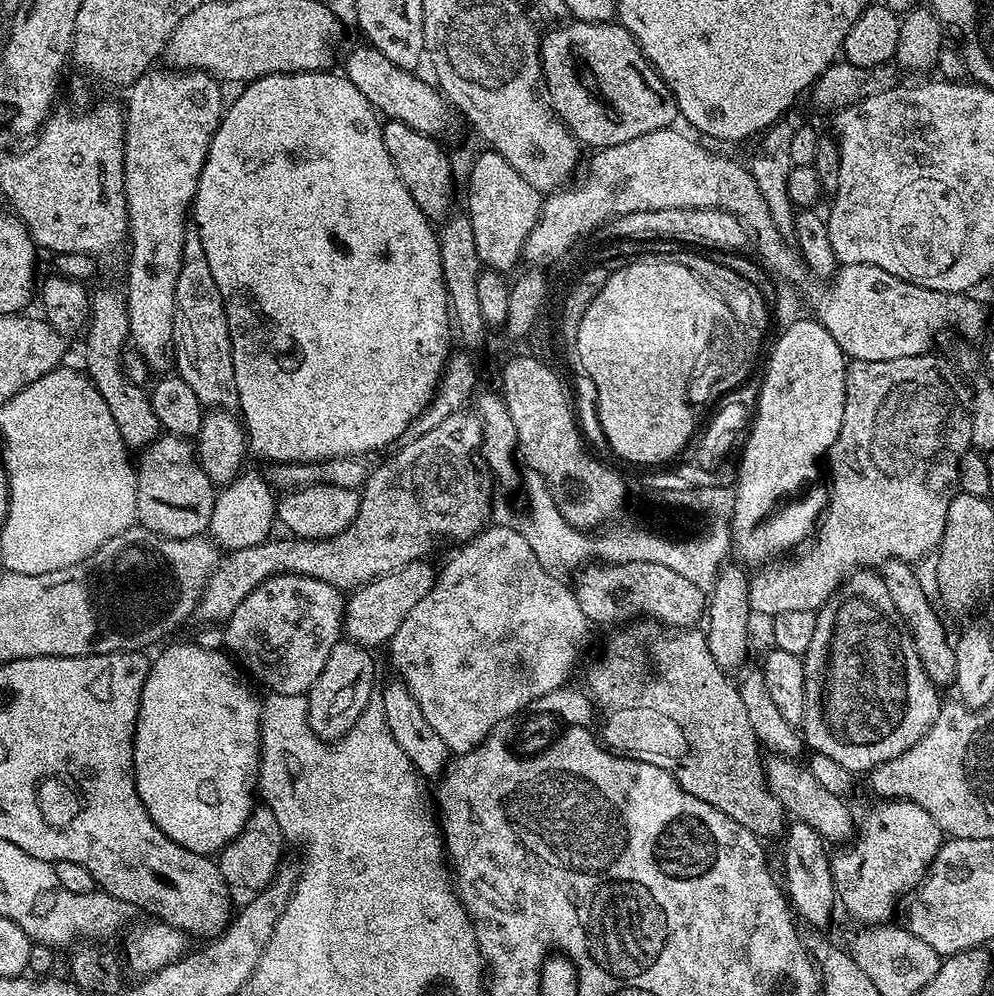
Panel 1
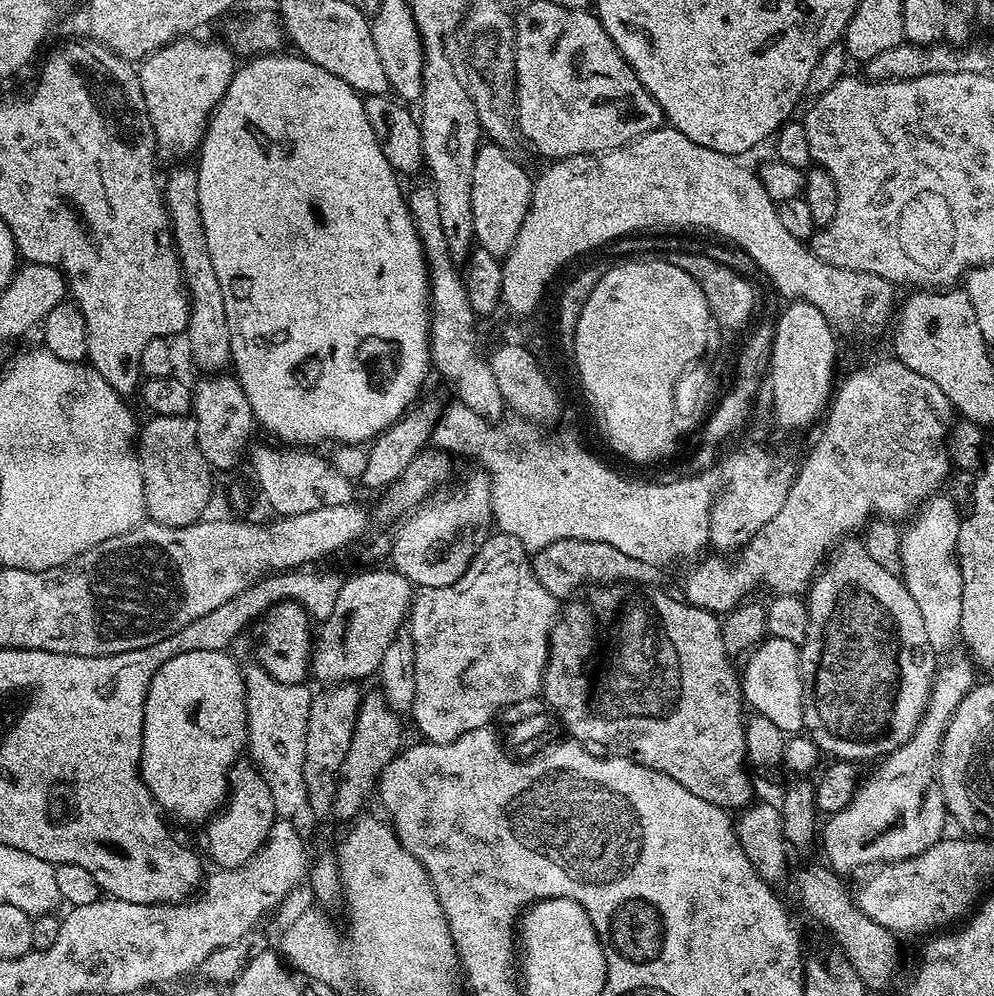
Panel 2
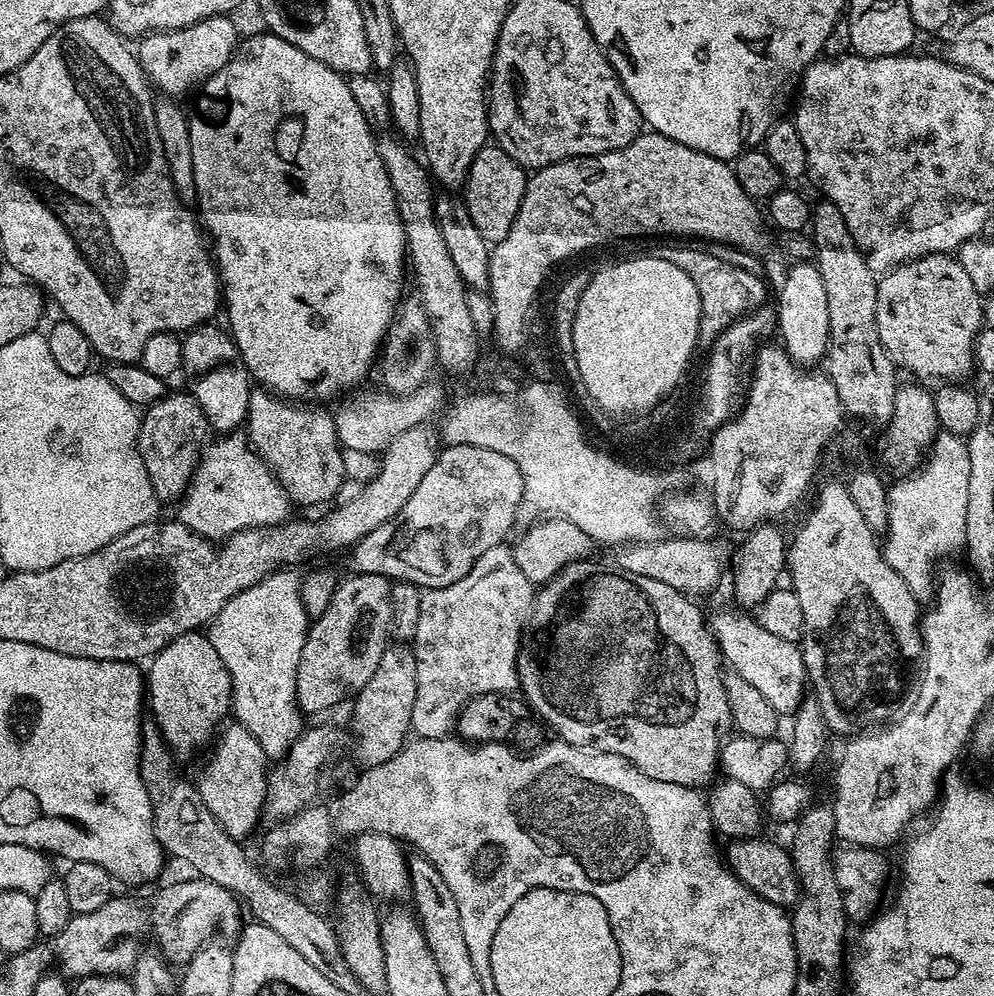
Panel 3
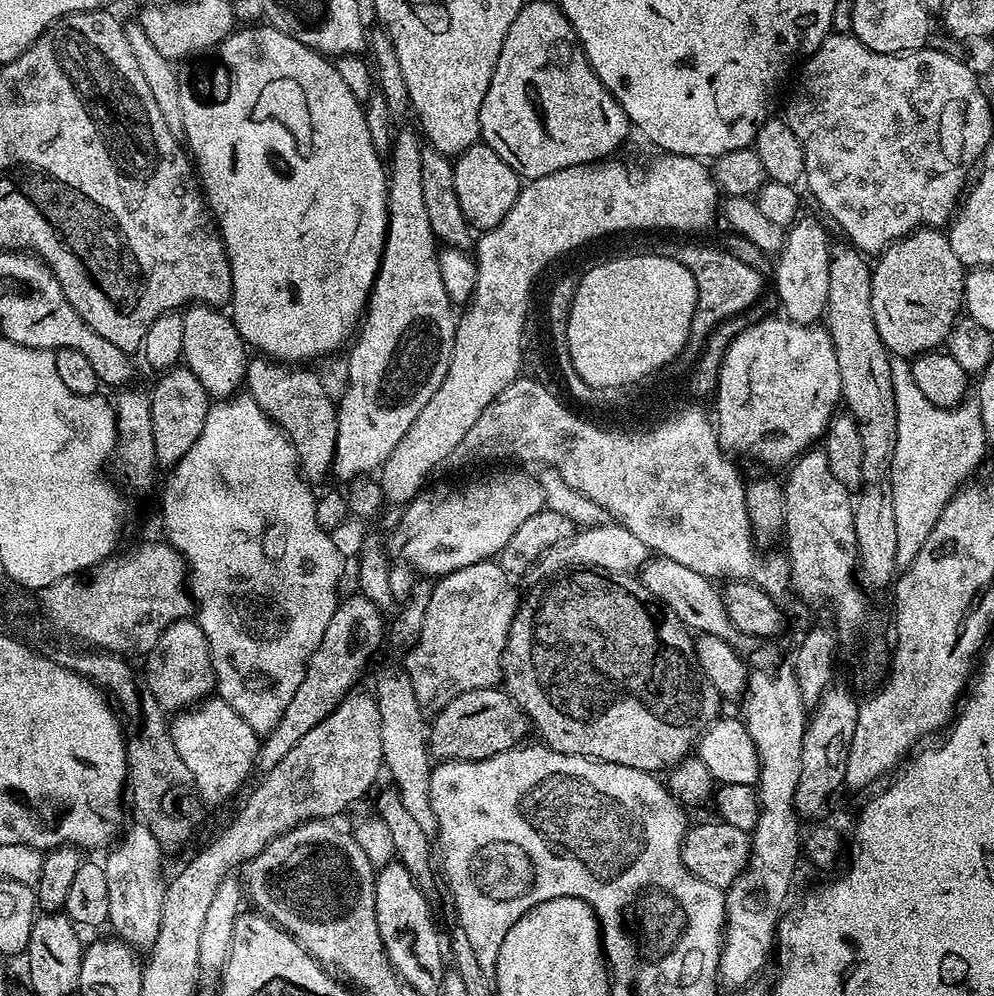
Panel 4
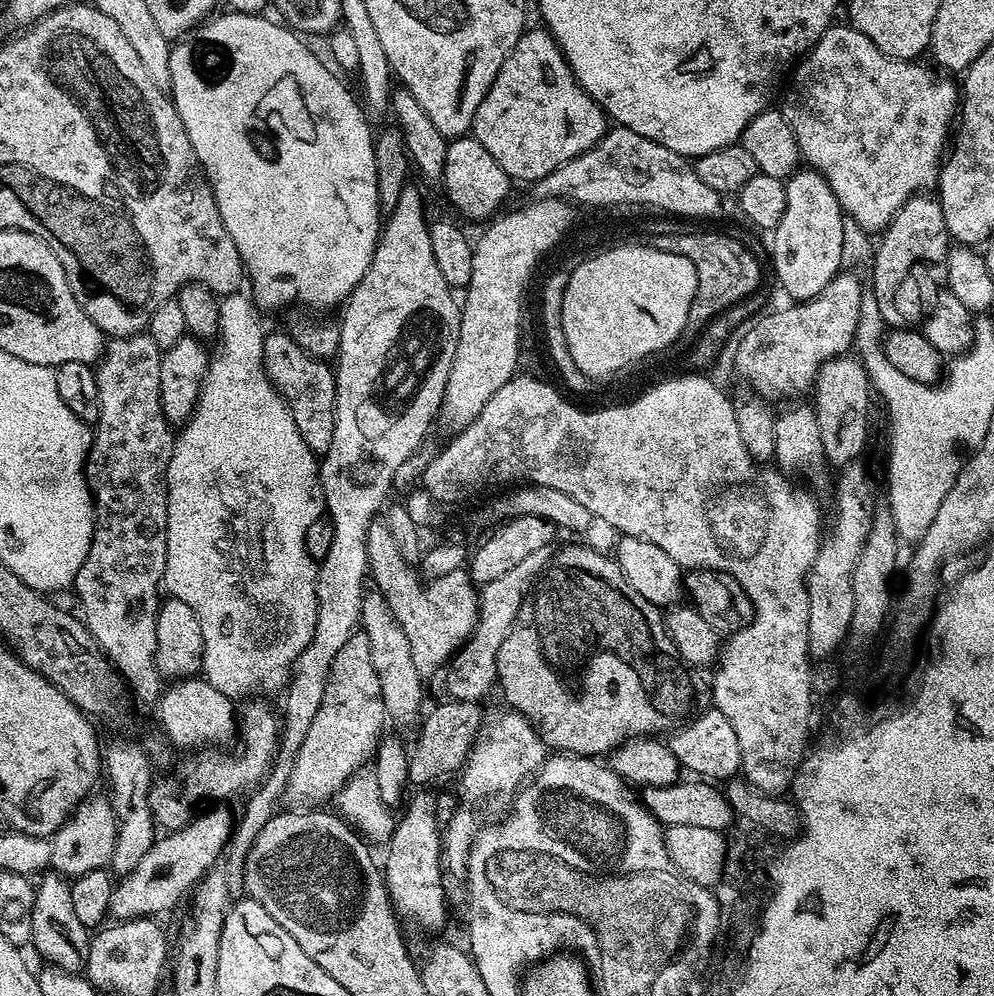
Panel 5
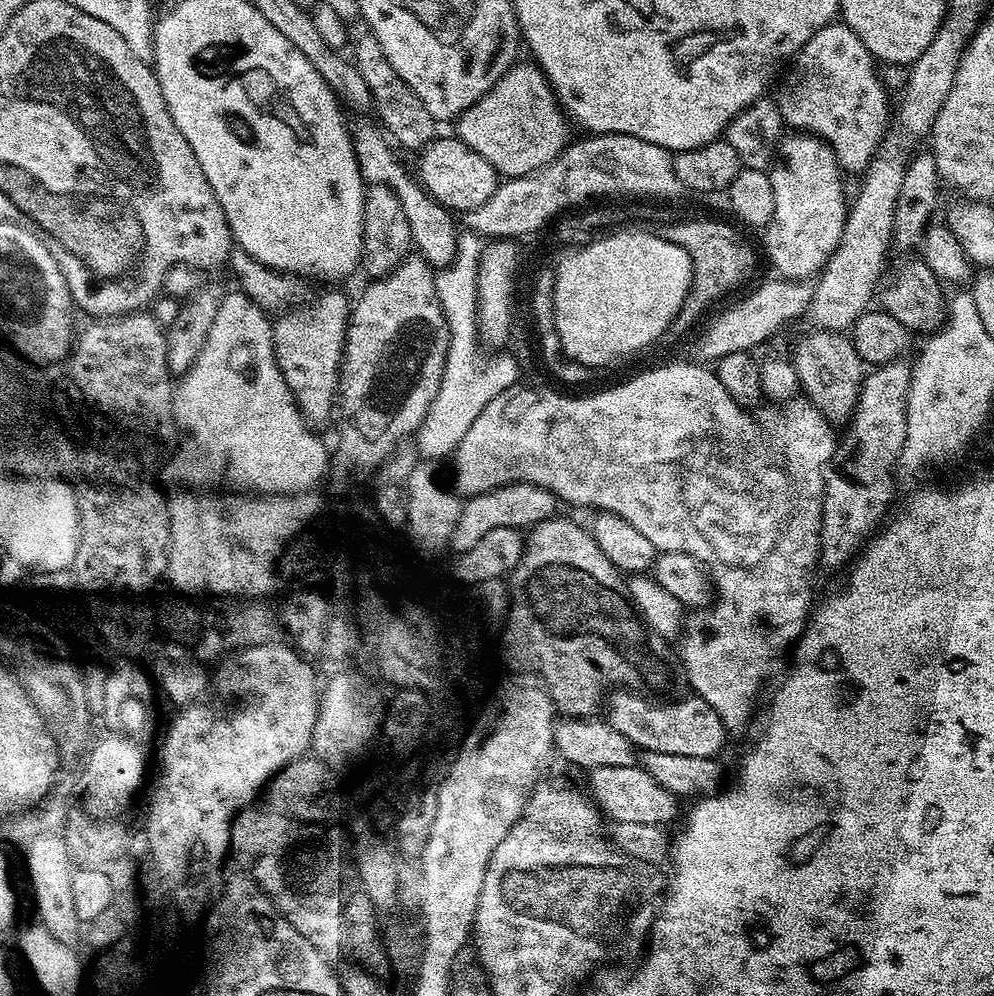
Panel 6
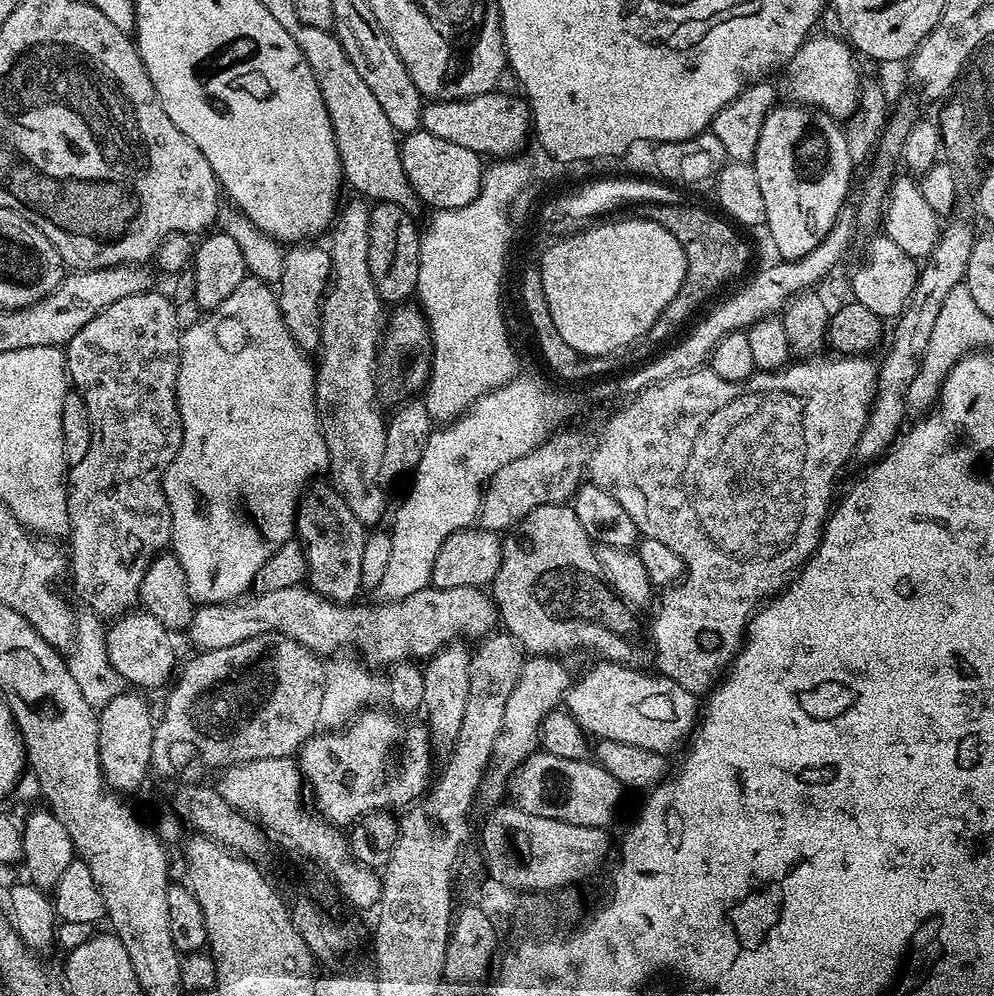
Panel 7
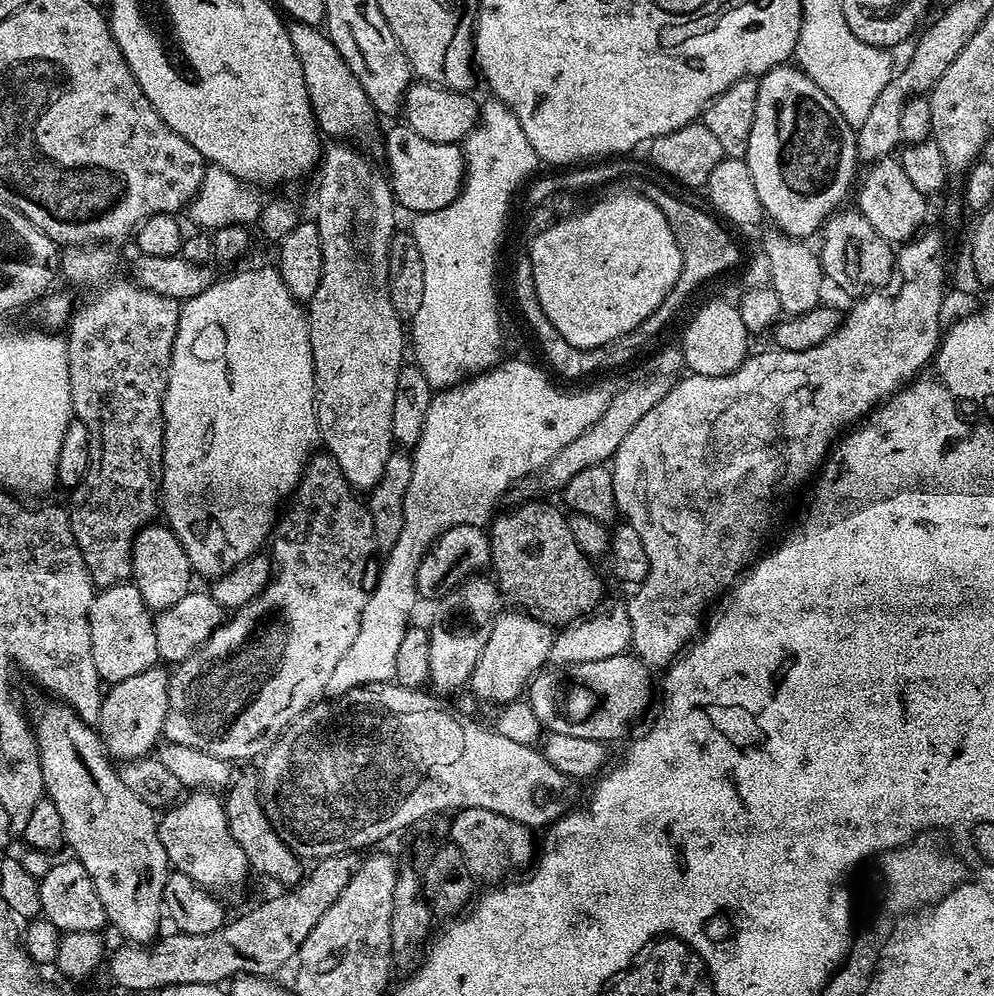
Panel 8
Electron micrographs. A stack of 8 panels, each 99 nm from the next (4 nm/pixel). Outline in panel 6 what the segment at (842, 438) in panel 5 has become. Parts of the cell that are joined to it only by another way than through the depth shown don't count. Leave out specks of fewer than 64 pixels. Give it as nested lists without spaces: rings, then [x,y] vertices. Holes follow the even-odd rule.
[[[812,330],[809,336],[797,342],[796,349],[790,352],[790,359],[800,379],[803,395],[832,425],[847,425],[859,402],[866,375],[866,365],[858,358],[858,350],[854,350],[851,339],[839,332]]]

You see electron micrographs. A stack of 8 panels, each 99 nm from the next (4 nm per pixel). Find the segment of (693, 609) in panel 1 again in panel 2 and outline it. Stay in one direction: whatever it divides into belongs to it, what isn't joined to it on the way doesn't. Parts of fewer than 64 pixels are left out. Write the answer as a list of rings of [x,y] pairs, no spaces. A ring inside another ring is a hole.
[[[589,540],[550,542],[550,546],[535,552],[531,557],[530,566],[536,575],[535,583],[546,586],[550,595],[557,598],[568,595],[571,597],[573,595],[571,592],[575,588],[583,589],[589,582],[635,582],[655,585],[661,572],[657,565],[650,562],[638,562],[638,558],[630,558],[630,554],[622,554],[622,550],[614,550],[614,546],[606,542],[590,542]]]

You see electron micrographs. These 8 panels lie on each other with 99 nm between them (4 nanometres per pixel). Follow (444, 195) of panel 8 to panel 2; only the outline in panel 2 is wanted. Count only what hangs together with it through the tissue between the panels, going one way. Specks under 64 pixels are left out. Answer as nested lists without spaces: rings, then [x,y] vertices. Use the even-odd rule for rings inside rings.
[[[491,142],[481,143],[474,158],[474,186],[470,186],[470,210],[474,214],[475,243],[479,247],[490,250],[490,254],[498,257],[507,256],[518,238],[518,230],[522,230],[522,222],[526,222],[528,207],[532,201],[533,177],[508,153],[507,147]]]

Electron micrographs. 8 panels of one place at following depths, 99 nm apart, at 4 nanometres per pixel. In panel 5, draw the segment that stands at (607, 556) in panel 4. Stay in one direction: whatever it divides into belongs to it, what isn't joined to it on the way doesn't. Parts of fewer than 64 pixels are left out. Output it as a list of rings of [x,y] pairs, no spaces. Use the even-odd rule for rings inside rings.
[[[550,546],[534,550],[529,556],[522,558],[507,574],[502,574],[502,578],[494,578],[489,584],[483,585],[479,589],[480,619],[476,622],[476,630],[472,634],[472,639],[456,653],[454,657],[456,669],[448,676],[449,694],[447,695],[453,701],[480,702],[491,688],[493,691],[497,687],[496,659],[498,658],[498,650],[502,646],[502,642],[506,642],[506,634],[510,634],[518,610],[528,599],[537,578],[546,569],[551,557]]]

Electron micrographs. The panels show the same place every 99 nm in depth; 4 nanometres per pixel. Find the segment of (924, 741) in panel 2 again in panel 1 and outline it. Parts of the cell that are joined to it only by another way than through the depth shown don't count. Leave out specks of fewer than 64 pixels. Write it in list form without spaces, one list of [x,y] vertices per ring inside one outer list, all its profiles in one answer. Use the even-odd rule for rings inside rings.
[[[888,798],[888,799],[885,799],[883,802],[880,802],[877,804],[880,804],[880,805],[878,805],[877,808],[870,809],[869,812],[865,814],[864,821],[862,821],[861,824],[859,821],[858,827],[855,829],[854,835],[851,837],[851,840],[853,839],[852,844],[845,843],[843,846],[840,846],[840,847],[845,846],[845,848],[840,848],[837,850],[837,852],[835,849],[835,851],[833,851],[830,856],[830,859],[832,861],[832,881],[834,882],[834,886],[836,887],[836,898],[837,898],[839,907],[841,909],[845,908],[845,910],[848,911],[849,914],[852,915],[854,919],[860,920],[860,921],[856,921],[856,922],[859,922],[861,925],[864,925],[864,926],[867,926],[870,924],[882,924],[882,923],[891,921],[893,919],[892,911],[895,910],[896,903],[898,903],[900,899],[901,899],[900,900],[900,903],[901,903],[901,901],[903,901],[905,899],[905,897],[907,897],[909,895],[909,893],[911,893],[913,891],[913,889],[915,889],[916,885],[919,884],[920,881],[924,879],[924,873],[927,872],[929,866],[932,865],[932,859],[938,854],[938,850],[940,849],[940,845],[942,843],[942,833],[941,833],[940,828],[934,822],[934,818],[930,818],[930,814],[926,810],[922,810],[922,806],[918,806],[917,804],[915,804],[914,802],[912,802],[910,800],[901,799],[901,798]]]

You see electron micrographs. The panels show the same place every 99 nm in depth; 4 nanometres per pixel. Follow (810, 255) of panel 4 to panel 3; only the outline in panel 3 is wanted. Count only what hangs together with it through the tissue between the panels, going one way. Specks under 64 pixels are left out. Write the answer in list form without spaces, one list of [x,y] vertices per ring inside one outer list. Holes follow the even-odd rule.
[[[796,262],[791,266],[793,268],[785,274],[784,285],[780,288],[778,336],[784,339],[782,347],[792,361],[801,366],[812,366],[815,360],[823,361],[828,350],[830,310],[826,286],[815,263]]]

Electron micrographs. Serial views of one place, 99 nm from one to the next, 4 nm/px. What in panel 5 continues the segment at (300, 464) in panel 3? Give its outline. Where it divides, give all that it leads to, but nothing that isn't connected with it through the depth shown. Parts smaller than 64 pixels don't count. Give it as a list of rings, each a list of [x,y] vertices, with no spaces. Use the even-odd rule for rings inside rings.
[[[269,331],[262,348],[264,372],[270,382],[280,392],[288,404],[290,414],[294,414],[294,426],[302,434],[302,442],[317,454],[327,452],[334,438],[334,418],[336,417],[336,374],[325,361],[314,358],[288,337],[287,331]]]

